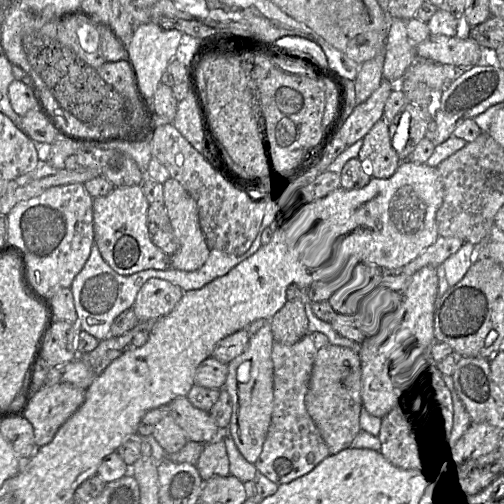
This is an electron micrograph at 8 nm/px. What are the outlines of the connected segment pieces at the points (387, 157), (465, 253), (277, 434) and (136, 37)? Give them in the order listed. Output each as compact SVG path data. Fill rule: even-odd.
M379 120L363 138L357 159L364 163L371 178L388 179L399 168L401 161L391 146L389 124Z
M464 243L463 246L440 266L437 267L439 280L439 296L456 285L473 264L473 250L475 245Z
M312 330L295 344L274 342L273 345L274 408L262 452L254 464L259 472L280 485L309 473L330 455L305 402L317 352L327 342L323 333Z
M152 22L135 25L132 39L127 44L128 61L146 97L153 97L167 66L175 60L182 37L180 31L165 30Z

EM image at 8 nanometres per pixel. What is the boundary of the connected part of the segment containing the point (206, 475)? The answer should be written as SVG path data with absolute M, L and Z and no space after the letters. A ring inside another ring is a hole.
M213 440L205 444L196 467L205 481L214 476L230 475L229 457L224 440Z

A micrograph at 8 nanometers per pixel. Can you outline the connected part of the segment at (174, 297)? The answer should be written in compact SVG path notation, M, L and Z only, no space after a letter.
M153 277L142 285L132 307L139 322L157 320L170 312L183 294L178 285Z

